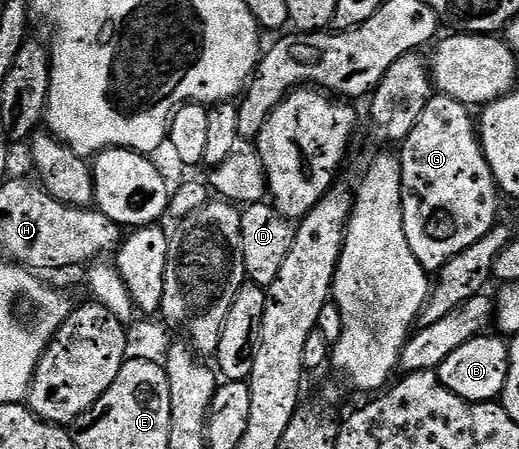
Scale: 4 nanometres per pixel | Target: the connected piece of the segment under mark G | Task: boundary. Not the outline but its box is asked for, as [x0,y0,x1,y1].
[397,93,501,272]

